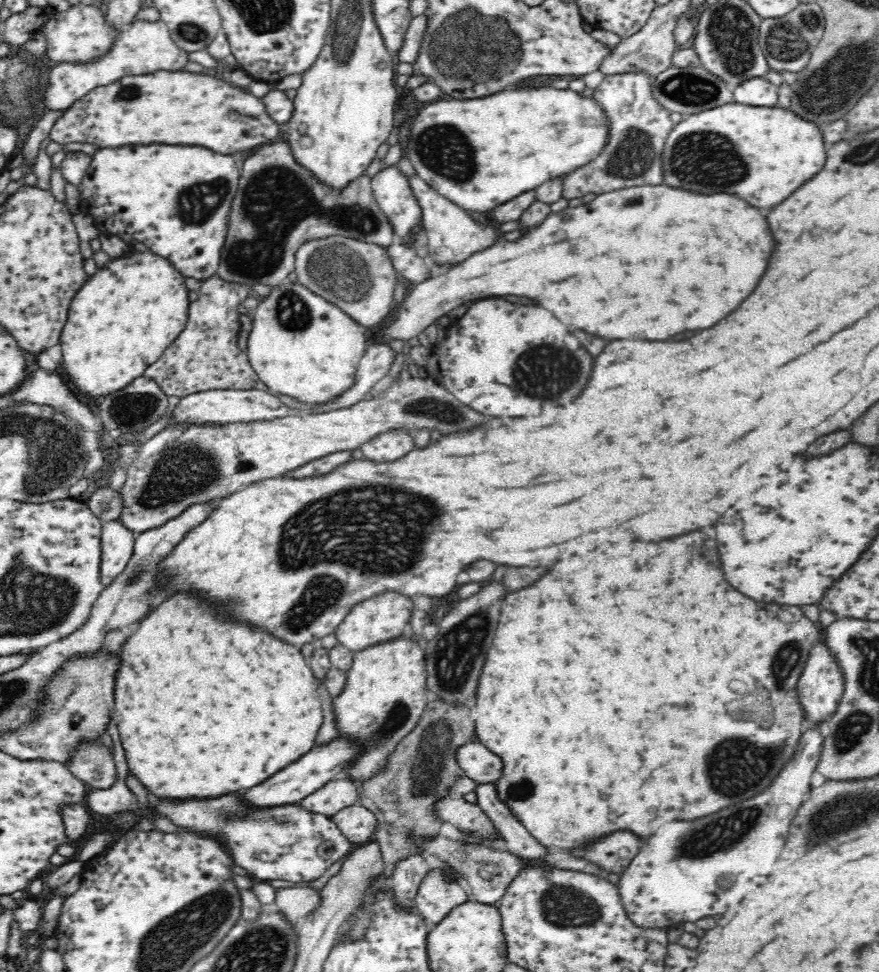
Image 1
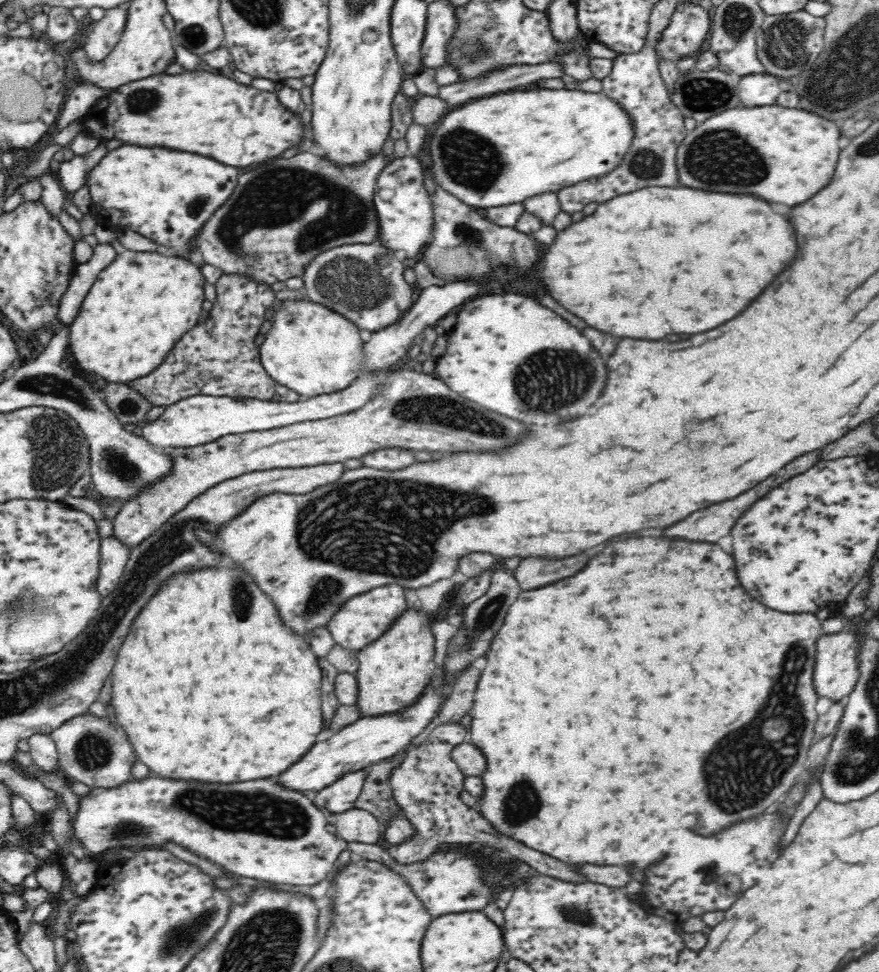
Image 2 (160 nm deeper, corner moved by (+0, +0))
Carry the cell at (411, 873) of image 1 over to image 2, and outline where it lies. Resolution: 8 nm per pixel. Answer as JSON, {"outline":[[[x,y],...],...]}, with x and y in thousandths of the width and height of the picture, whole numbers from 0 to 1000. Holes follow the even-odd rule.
{"outline":[[[495,743],[476,762],[466,765],[466,767],[462,770],[460,778],[453,775],[453,777],[457,779],[457,782],[453,782],[453,788],[446,790],[443,808],[446,810],[446,819],[451,826],[453,826],[453,831],[455,831],[457,840],[462,841],[462,843],[466,845],[466,849],[471,850],[471,860],[466,860],[464,864],[460,864],[456,868],[444,870],[443,879],[446,880],[446,883],[448,883],[453,889],[471,889],[471,887],[485,885],[491,877],[495,877],[497,872],[501,872],[503,869],[544,868],[553,869],[562,873],[571,873],[573,877],[577,877],[578,882],[603,890],[611,899],[617,899],[620,902],[628,902],[651,908],[666,908],[667,906],[671,906],[668,905],[668,901],[664,901],[656,892],[639,887],[637,884],[631,884],[612,876],[598,872],[576,859],[569,859],[569,857],[542,834],[540,830],[532,830],[523,820],[521,820],[521,817],[529,812],[529,796],[523,792],[519,784],[515,783],[513,774],[516,769],[528,763],[528,758],[532,754],[532,747],[523,743]]]}

